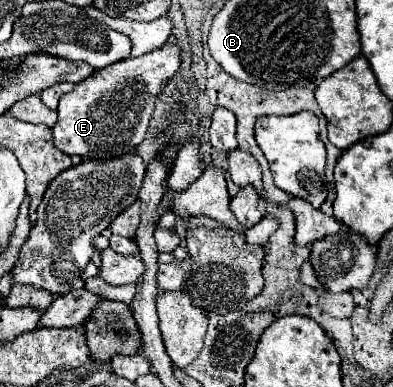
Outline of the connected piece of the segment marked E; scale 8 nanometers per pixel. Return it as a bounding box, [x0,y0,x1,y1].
[52,38,180,160]

